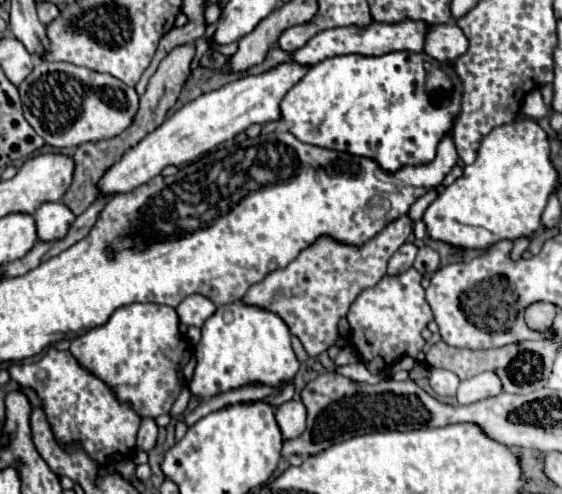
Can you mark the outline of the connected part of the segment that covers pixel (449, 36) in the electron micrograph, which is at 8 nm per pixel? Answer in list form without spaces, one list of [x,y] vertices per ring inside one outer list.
[[[454,23],[448,25],[434,25],[426,37],[424,51],[440,61],[440,63],[454,63],[460,55],[464,55],[468,49],[468,39],[462,33],[462,29]]]

